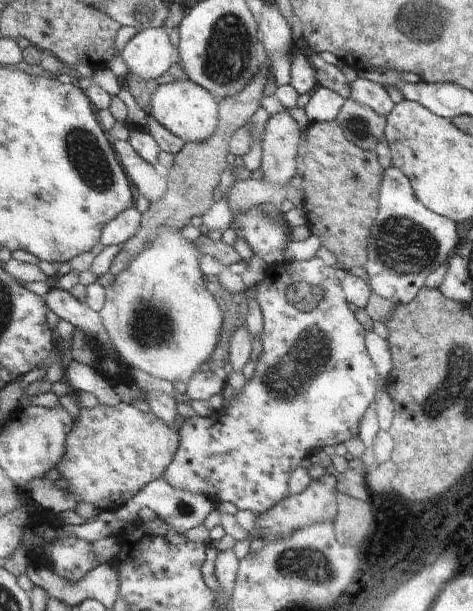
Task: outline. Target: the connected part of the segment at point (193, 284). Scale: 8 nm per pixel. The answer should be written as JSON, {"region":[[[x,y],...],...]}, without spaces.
{"region":[[[165,227],[106,288],[106,302],[99,312],[100,318],[109,339],[129,367],[138,368],[155,379],[187,386],[201,366],[205,362],[209,364],[214,357],[224,332],[225,316],[216,297],[208,290],[200,264],[202,256],[194,242],[187,240],[179,229]]]}

